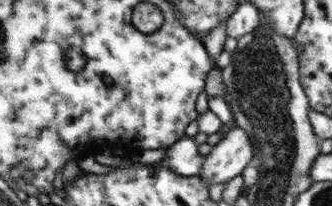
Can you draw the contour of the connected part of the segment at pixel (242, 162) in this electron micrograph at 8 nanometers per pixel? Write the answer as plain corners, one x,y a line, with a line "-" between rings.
237,126
224,133
220,141
205,156
199,176
208,179
210,187
228,183
236,175
243,174
253,159
253,143
245,130

